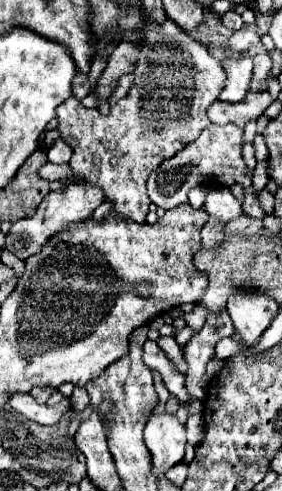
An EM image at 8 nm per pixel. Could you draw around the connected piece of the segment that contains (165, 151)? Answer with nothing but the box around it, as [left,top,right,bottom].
[57,18,225,222]

